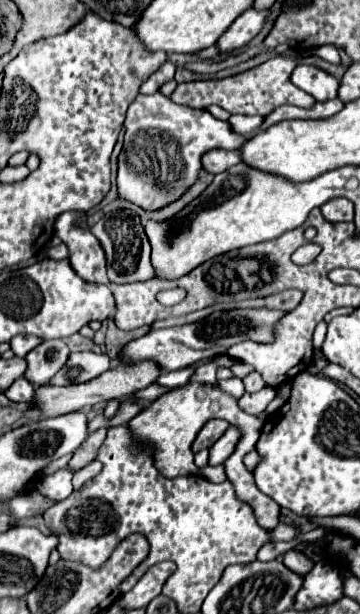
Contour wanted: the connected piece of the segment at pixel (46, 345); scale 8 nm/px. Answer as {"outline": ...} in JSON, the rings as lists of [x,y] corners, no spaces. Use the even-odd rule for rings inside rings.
{"outline":[[[62,339],[44,341],[34,351],[28,353],[28,357],[26,357],[28,369],[26,369],[24,377],[34,387],[42,387],[42,385],[50,383],[50,379],[54,377],[54,373],[58,373],[58,369],[62,369],[62,365],[66,365],[68,355],[70,355],[70,349],[66,347],[66,343]]]}

